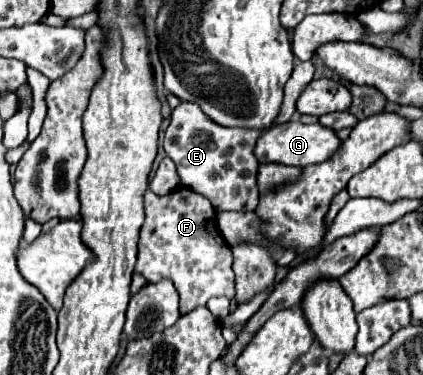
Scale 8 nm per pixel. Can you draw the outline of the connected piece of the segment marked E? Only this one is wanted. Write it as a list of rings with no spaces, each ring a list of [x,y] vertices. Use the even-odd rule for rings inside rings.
[[[182,100],[166,128],[164,150],[176,164],[182,186],[206,196],[216,210],[254,210],[260,200],[256,186],[258,160],[254,146],[260,132],[250,128],[226,128],[206,118],[202,108],[192,100]]]

